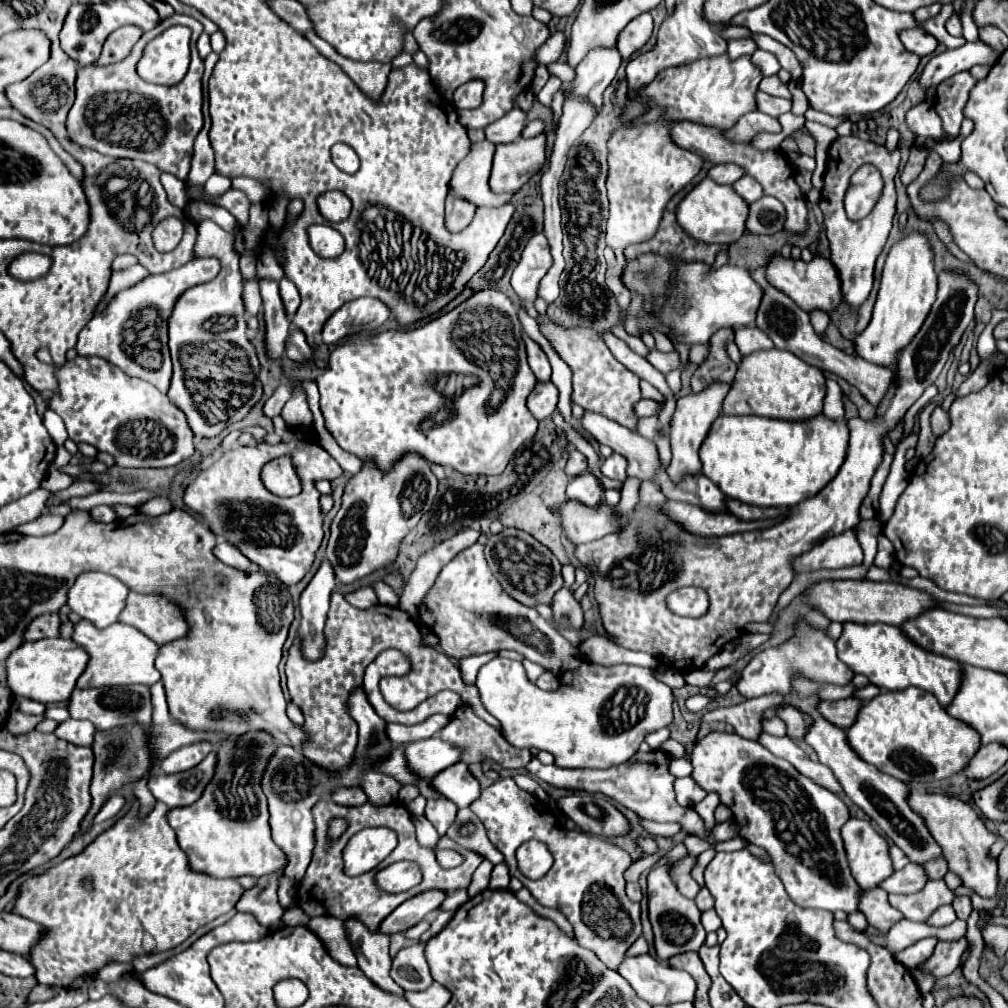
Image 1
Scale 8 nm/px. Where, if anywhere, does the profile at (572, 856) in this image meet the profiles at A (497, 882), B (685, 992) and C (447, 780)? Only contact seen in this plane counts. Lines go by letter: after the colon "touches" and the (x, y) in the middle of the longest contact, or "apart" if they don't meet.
A: touches (507, 867)
B: touches (620, 963)
C: touches (476, 799)

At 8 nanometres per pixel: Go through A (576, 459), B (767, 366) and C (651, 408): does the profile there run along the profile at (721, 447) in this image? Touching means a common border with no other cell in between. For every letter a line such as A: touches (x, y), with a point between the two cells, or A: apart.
A: apart
B: touches (772, 417)
C: apart

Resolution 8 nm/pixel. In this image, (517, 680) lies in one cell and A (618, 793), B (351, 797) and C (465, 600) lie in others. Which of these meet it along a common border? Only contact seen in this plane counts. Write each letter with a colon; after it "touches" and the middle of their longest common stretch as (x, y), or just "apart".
A: touches (595, 768)
B: apart
C: touches (571, 670)

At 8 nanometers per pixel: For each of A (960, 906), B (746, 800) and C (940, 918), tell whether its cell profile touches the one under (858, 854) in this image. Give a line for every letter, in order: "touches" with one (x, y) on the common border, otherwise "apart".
A: apart
B: touches (846, 855)
C: apart

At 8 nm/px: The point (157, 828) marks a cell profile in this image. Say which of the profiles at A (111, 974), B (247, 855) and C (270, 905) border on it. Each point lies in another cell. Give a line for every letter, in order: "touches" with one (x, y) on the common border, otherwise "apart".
A: touches (113, 962)
B: touches (186, 855)
C: touches (239, 898)

